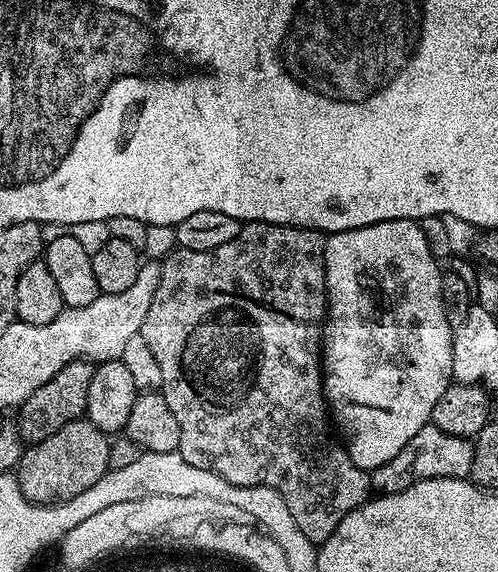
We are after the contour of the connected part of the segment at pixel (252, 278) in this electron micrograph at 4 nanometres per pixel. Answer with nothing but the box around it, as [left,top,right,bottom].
[140,223,373,545]

